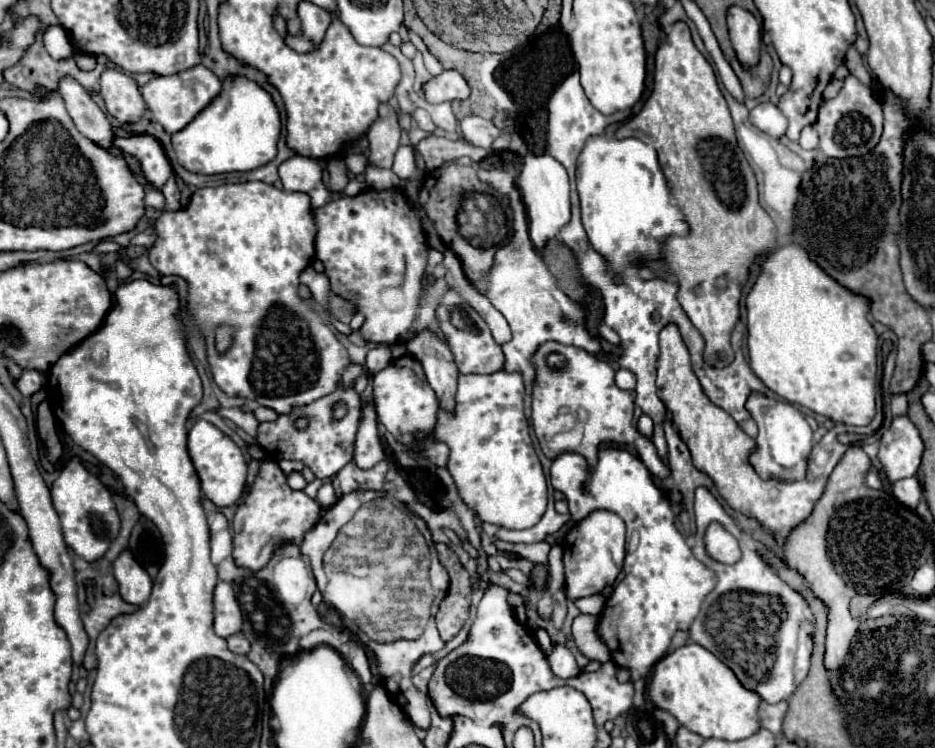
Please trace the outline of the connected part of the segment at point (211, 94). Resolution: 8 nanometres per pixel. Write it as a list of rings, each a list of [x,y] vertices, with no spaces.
[[[195,65],[187,71],[169,75],[169,77],[153,77],[141,87],[141,95],[147,103],[147,109],[153,121],[161,123],[163,129],[171,135],[181,131],[199,111],[203,111],[217,95],[221,93],[221,81],[215,73],[211,73],[205,65]]]

